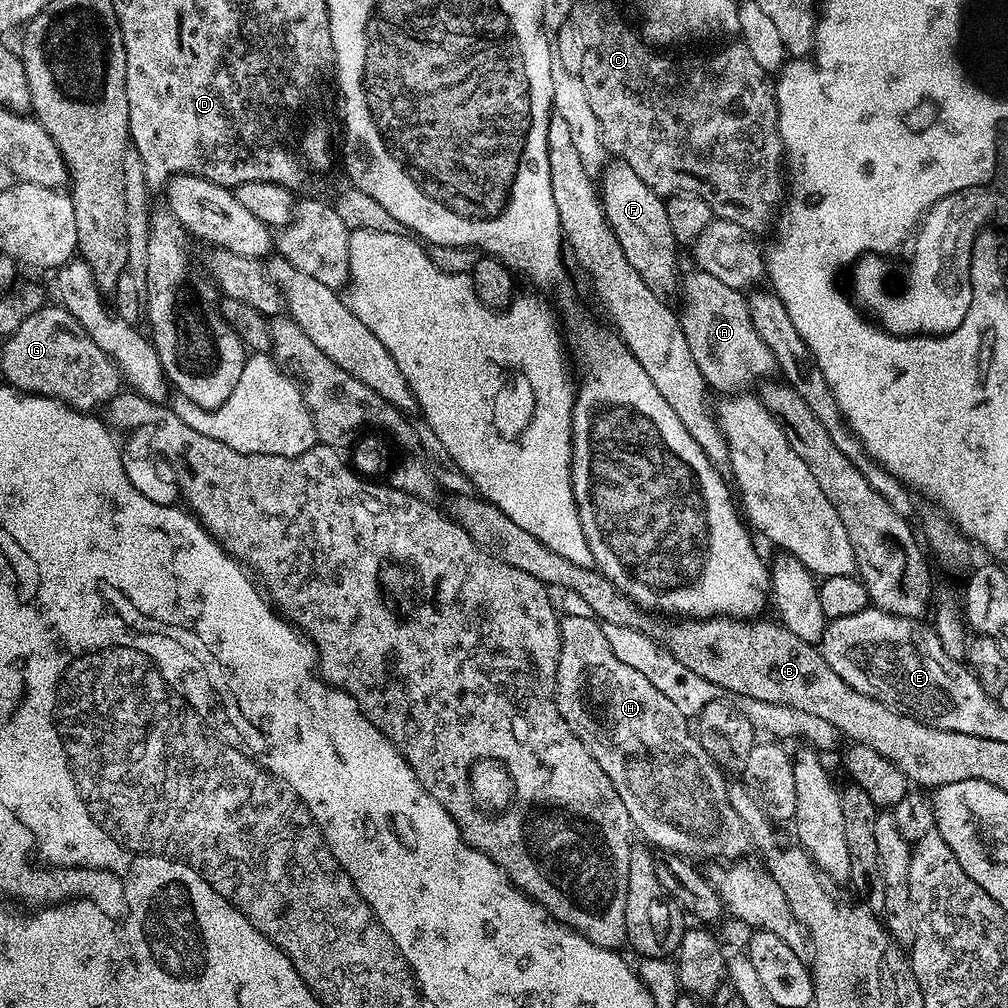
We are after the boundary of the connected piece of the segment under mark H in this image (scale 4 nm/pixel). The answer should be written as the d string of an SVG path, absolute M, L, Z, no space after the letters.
M561 615L559 622L556 705L562 718L566 718L566 726L574 730L578 742L590 750L594 762L598 762L606 778L614 782L614 790L618 790L618 798L622 798L626 805L635 831L639 835L641 832L645 836L641 837L657 849L660 847L660 850L691 854L693 857L708 856L718 851L728 836L729 854L733 858L739 857L739 852L746 847L746 837L728 804L729 781L724 781L725 773L694 735L690 720L641 671L618 660L597 619Z

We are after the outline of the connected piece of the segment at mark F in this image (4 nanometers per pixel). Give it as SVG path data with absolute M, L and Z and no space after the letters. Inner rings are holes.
M619 158L605 163L602 168L603 180L599 181L598 190L600 200L604 203L604 213L608 219L608 225L614 230L618 242L622 246L622 254L638 275L654 294L668 298L677 291L678 272L676 276L676 247L678 241L668 217L667 203L624 160Z

